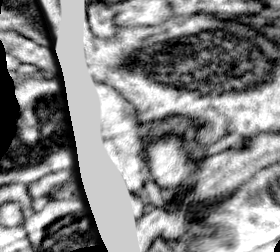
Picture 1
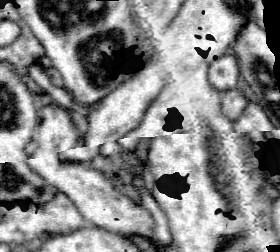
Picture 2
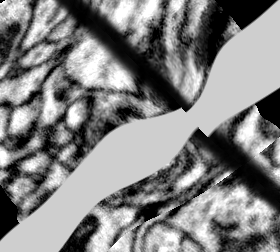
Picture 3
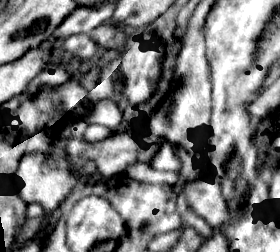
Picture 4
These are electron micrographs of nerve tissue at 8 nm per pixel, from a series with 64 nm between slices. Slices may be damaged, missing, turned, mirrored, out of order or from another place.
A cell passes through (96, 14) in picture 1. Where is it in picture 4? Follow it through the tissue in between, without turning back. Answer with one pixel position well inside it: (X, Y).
(82, 45)

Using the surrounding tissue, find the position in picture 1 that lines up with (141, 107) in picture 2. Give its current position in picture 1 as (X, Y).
(120, 107)

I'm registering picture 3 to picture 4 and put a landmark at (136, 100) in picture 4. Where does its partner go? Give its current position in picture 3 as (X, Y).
(109, 79)

